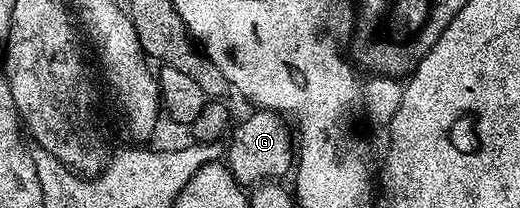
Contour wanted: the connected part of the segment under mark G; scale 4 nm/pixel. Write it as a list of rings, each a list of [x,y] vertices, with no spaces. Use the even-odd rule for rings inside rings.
[[[257,109],[254,114],[232,130],[233,142],[227,145],[227,166],[242,187],[252,187],[266,179],[285,179],[281,177],[288,173],[290,176],[295,165],[295,137],[290,122],[269,109]]]

